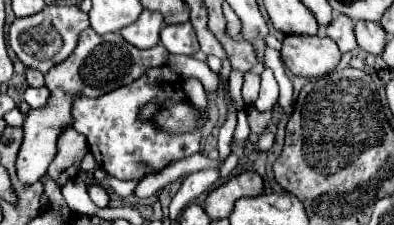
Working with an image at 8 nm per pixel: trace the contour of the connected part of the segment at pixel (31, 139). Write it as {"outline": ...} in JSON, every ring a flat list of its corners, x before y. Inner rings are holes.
{"outline":[[87,28,81,34,81,40,69,56,69,60,53,66,49,74,45,74,45,88,49,90,49,100,43,108,29,110,23,122,25,138,23,146,17,158,17,174,25,184,37,182,53,162,57,154,57,138,59,134,73,124,71,116,71,106,75,96,87,96,87,98,97,98,103,96,115,88,127,86,129,82,141,78,149,68,163,66,165,62,165,48,161,44,149,48,149,50,137,50,129,42,125,42,119,34,103,34,99,36,91,28]]}

